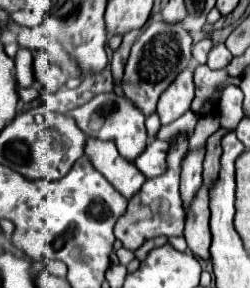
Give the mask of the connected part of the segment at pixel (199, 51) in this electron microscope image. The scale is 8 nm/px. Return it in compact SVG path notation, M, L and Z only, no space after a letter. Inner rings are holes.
M209 38L199 40L199 42L193 46L193 60L195 60L197 64L205 64L205 62L207 62L207 54L209 54L211 48L213 48L213 40L209 40Z

